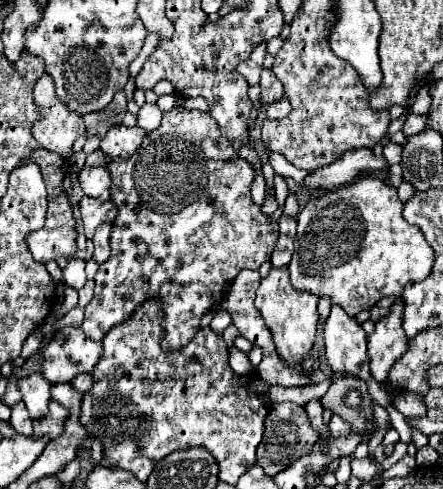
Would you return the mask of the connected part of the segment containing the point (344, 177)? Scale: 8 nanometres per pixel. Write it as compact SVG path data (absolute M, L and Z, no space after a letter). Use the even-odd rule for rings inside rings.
M351 149L345 151L341 157L337 157L333 163L323 165L315 171L309 171L303 185L309 189L333 189L339 185L345 185L349 181L355 181L365 171L375 169L389 169L383 155L375 155L373 149Z

